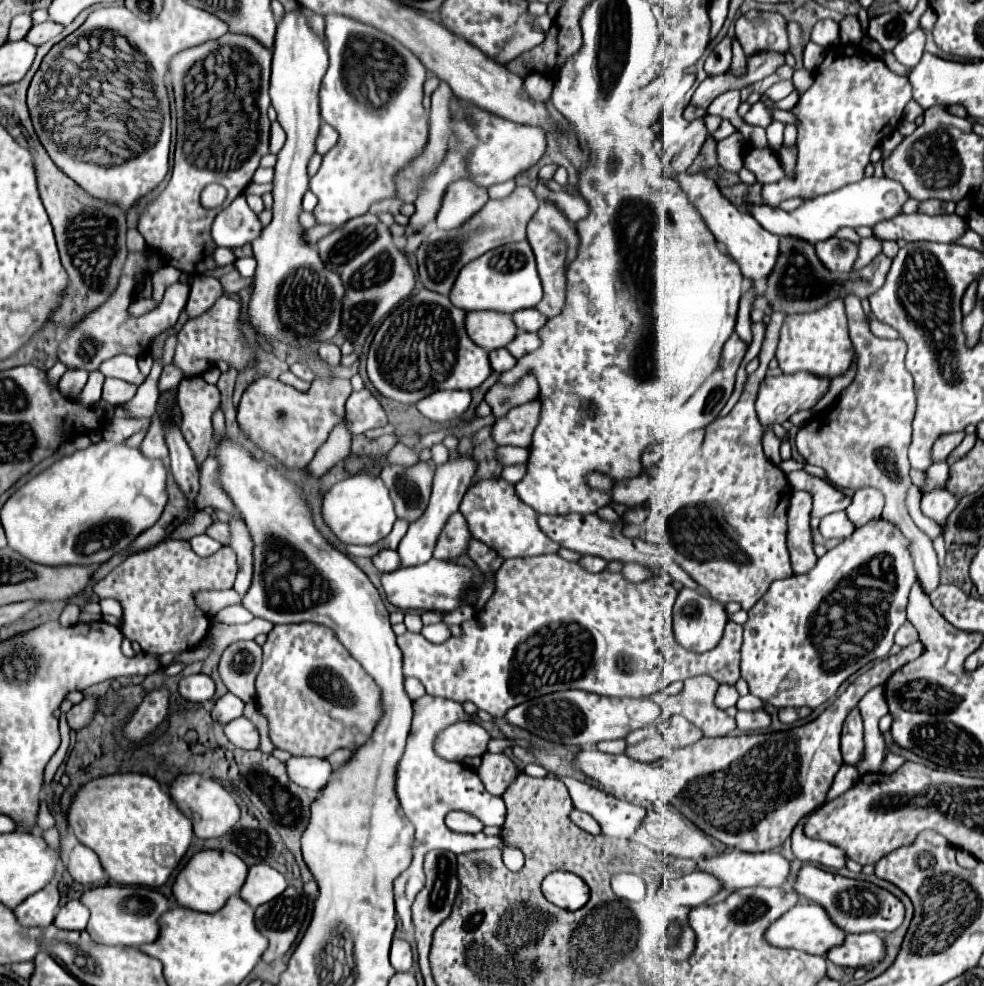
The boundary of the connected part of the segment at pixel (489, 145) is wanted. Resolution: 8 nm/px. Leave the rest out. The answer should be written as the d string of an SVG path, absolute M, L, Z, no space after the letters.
M452 95L452 143L440 165L422 175L418 183L418 197L414 201L414 215L408 221L408 231L422 231L440 211L442 197L450 183L458 179L470 179L478 187L490 187L514 179L518 173L536 165L546 147L546 133L538 127L518 125L502 119L490 111L484 111L460 97Z

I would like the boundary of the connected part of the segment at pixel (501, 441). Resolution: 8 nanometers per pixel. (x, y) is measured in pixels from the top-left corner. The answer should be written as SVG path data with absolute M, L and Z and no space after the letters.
M530 401L530 403L510 409L506 417L502 417L494 423L492 439L498 445L528 447L534 427L538 425L538 413L540 413L538 401Z

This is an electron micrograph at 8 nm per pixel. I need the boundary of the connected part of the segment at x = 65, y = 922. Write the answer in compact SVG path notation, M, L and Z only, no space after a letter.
M68 901L64 907L60 907L54 925L58 925L58 929L76 929L82 931L86 929L88 923L88 909L80 903L80 901Z

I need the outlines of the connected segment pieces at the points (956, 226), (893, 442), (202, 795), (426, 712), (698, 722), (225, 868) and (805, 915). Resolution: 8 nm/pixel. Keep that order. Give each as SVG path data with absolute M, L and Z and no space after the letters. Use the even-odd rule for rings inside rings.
M898 215L874 225L874 235L882 241L904 239L904 241L936 241L936 243L956 243L968 229L964 217L952 215Z
M846 297L844 305L850 339L858 355L856 377L828 411L814 415L800 427L796 435L796 447L806 463L822 467L826 471L826 479L838 489L860 489L870 485L884 493L886 505L882 517L896 523L902 533L912 539L910 553L914 559L916 575L924 591L932 593L938 587L938 559L932 541L914 525L904 503L906 487L910 485L910 463L906 453L912 437L912 419L916 409L914 383L910 373L904 369L906 343L902 339L892 341L874 337L858 297Z
M198 773L180 775L170 785L170 795L174 797L174 803L178 805L178 809L192 819L194 833L200 839L222 837L222 835L230 833L230 829L234 829L234 825L240 819L240 807L238 807L236 799L218 781L208 779L208 777L202 777Z
M424 695L418 701L414 701L414 719L412 719L412 729L408 735L408 743L404 749L402 759L398 761L396 767L396 797L406 813L406 817L412 821L416 829L416 849L414 849L414 859L412 865L400 873L394 879L394 899L396 899L396 913L400 917L402 929L408 937L414 933L412 925L412 903L418 895L418 891L424 887L424 871L422 871L422 861L424 855L432 849L446 849L452 853L468 853L476 849L488 849L488 847L498 847L502 841L498 837L486 837L484 833L476 835L460 835L454 833L446 827L444 817L450 811L466 811L480 819L484 825L502 825L506 817L506 807L500 797L490 795L482 781L478 781L478 775L474 769L466 767L464 763L456 761L444 761L440 759L432 745L436 739L436 733L440 733L444 727L456 723L456 721L470 721L472 717L464 713L462 705L450 699L434 697L434 695Z
M700 675L700 677L692 677L684 683L684 689L682 693L678 695L666 695L666 693L656 693L654 697L650 697L662 711L660 719L662 721L664 717L670 717L674 713L686 717L690 723L694 723L696 727L702 729L702 733L706 737L720 737L720 735L728 735L736 729L736 723L734 723L734 717L728 717L724 711L720 711L716 705L714 705L714 693L718 689L718 681L714 681L712 677L706 677L706 675ZM666 697L666 699L664 699Z
M200 851L178 873L172 891L174 891L174 897L176 897L178 905L194 909L194 911L216 913L226 905L226 901L230 897L240 893L240 889L246 881L246 875L248 875L248 865L244 861L240 861L240 857L234 857L234 853Z
M808 903L808 905L796 905L788 913L784 913L774 925L770 925L770 929L766 931L766 939L776 947L792 947L810 955L826 957L826 953L834 949L834 945L842 945L842 941L846 939L846 931L838 929L838 925L830 921L830 915L826 913L826 909L822 909L820 905Z

